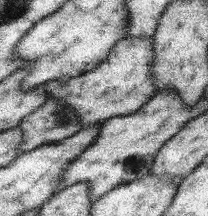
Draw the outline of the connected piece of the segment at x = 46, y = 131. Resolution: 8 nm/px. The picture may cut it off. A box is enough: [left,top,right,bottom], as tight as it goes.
[18,100,81,154]

